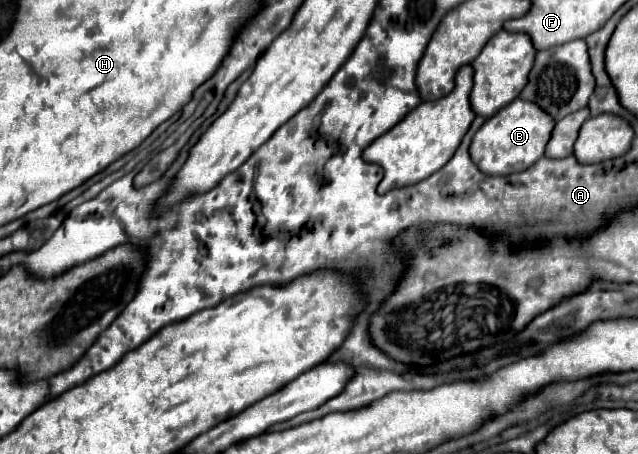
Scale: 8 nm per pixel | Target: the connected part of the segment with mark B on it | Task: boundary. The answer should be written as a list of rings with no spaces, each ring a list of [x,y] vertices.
[[[517,98],[501,108],[501,112],[487,118],[485,124],[477,130],[469,146],[471,160],[477,168],[481,168],[481,172],[491,176],[509,176],[515,172],[523,172],[543,156],[553,126],[555,122],[549,120],[549,116],[541,112],[541,108],[525,104],[525,100]]]

